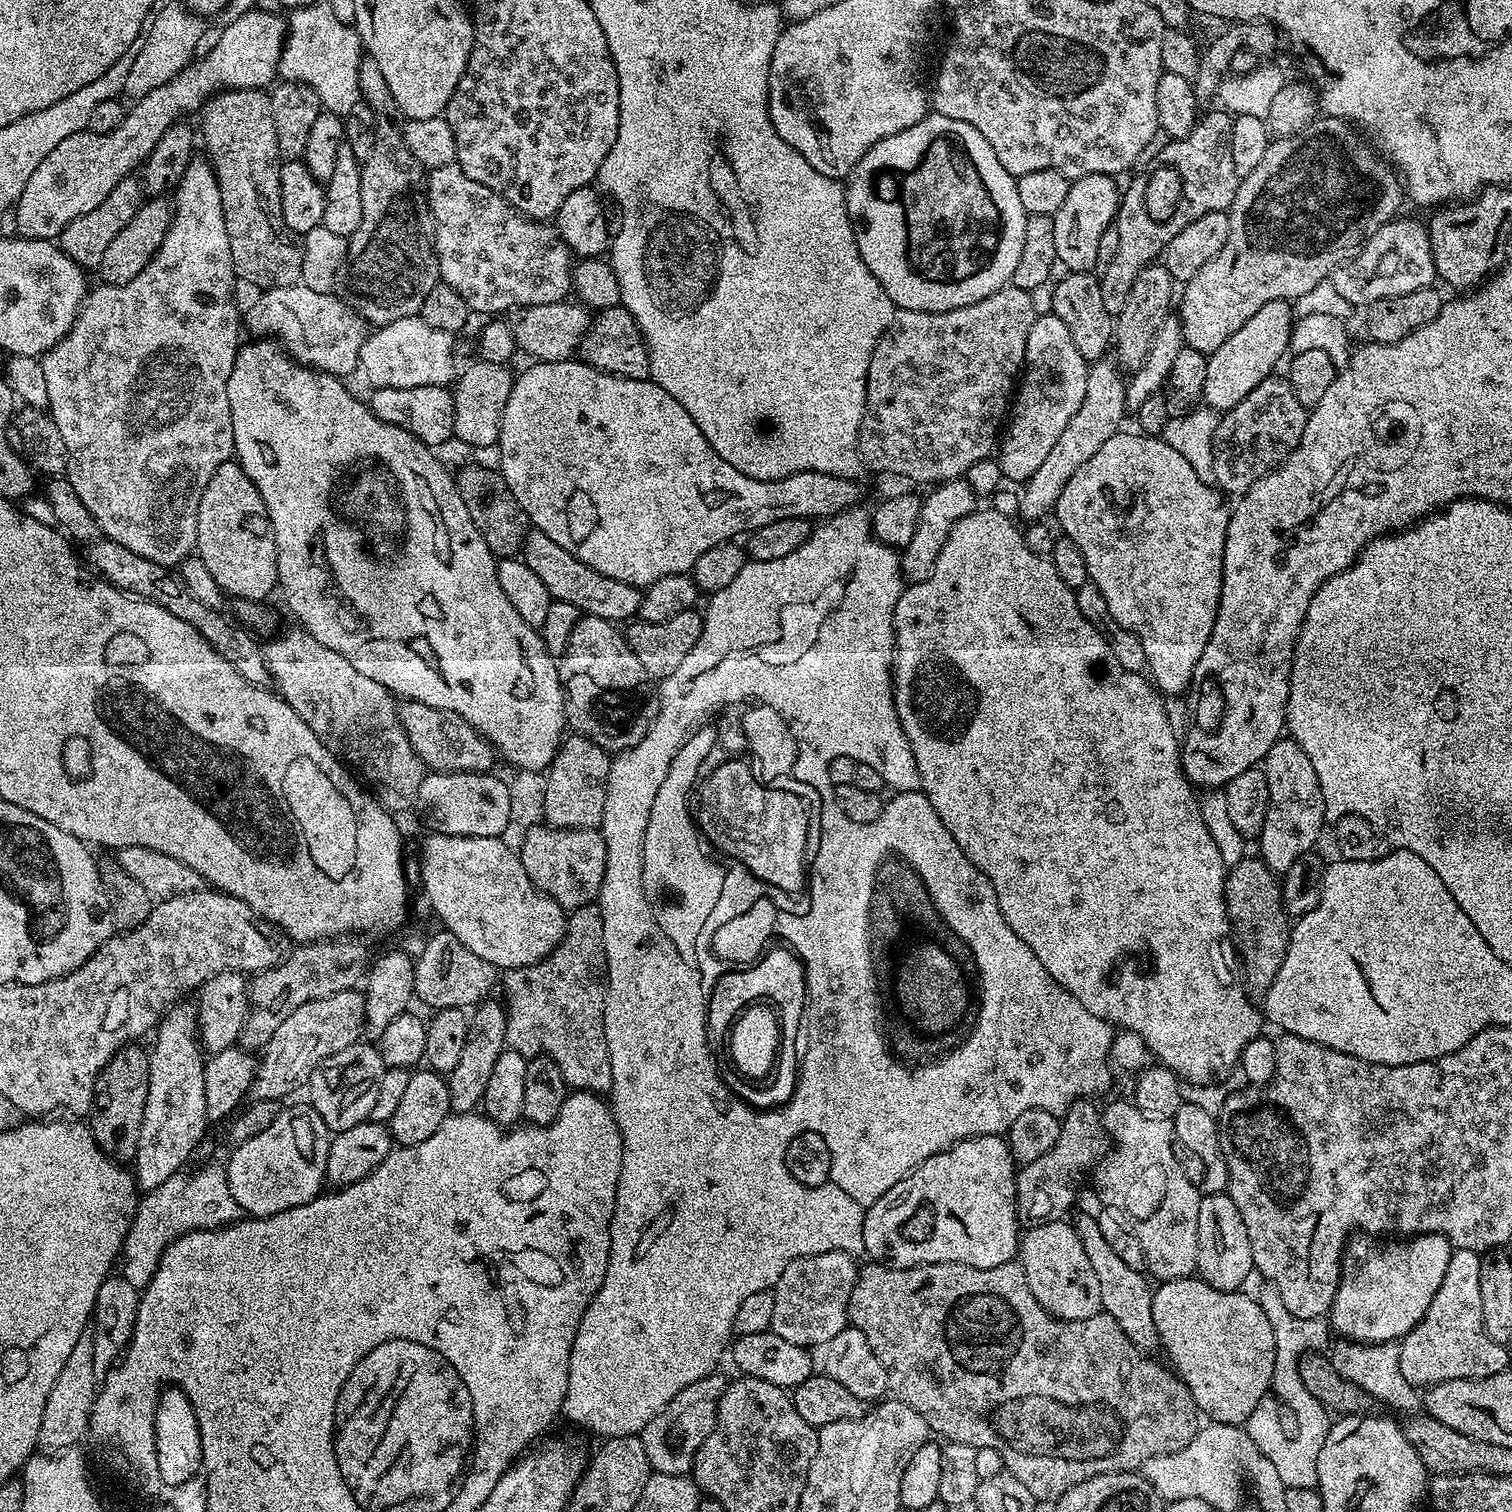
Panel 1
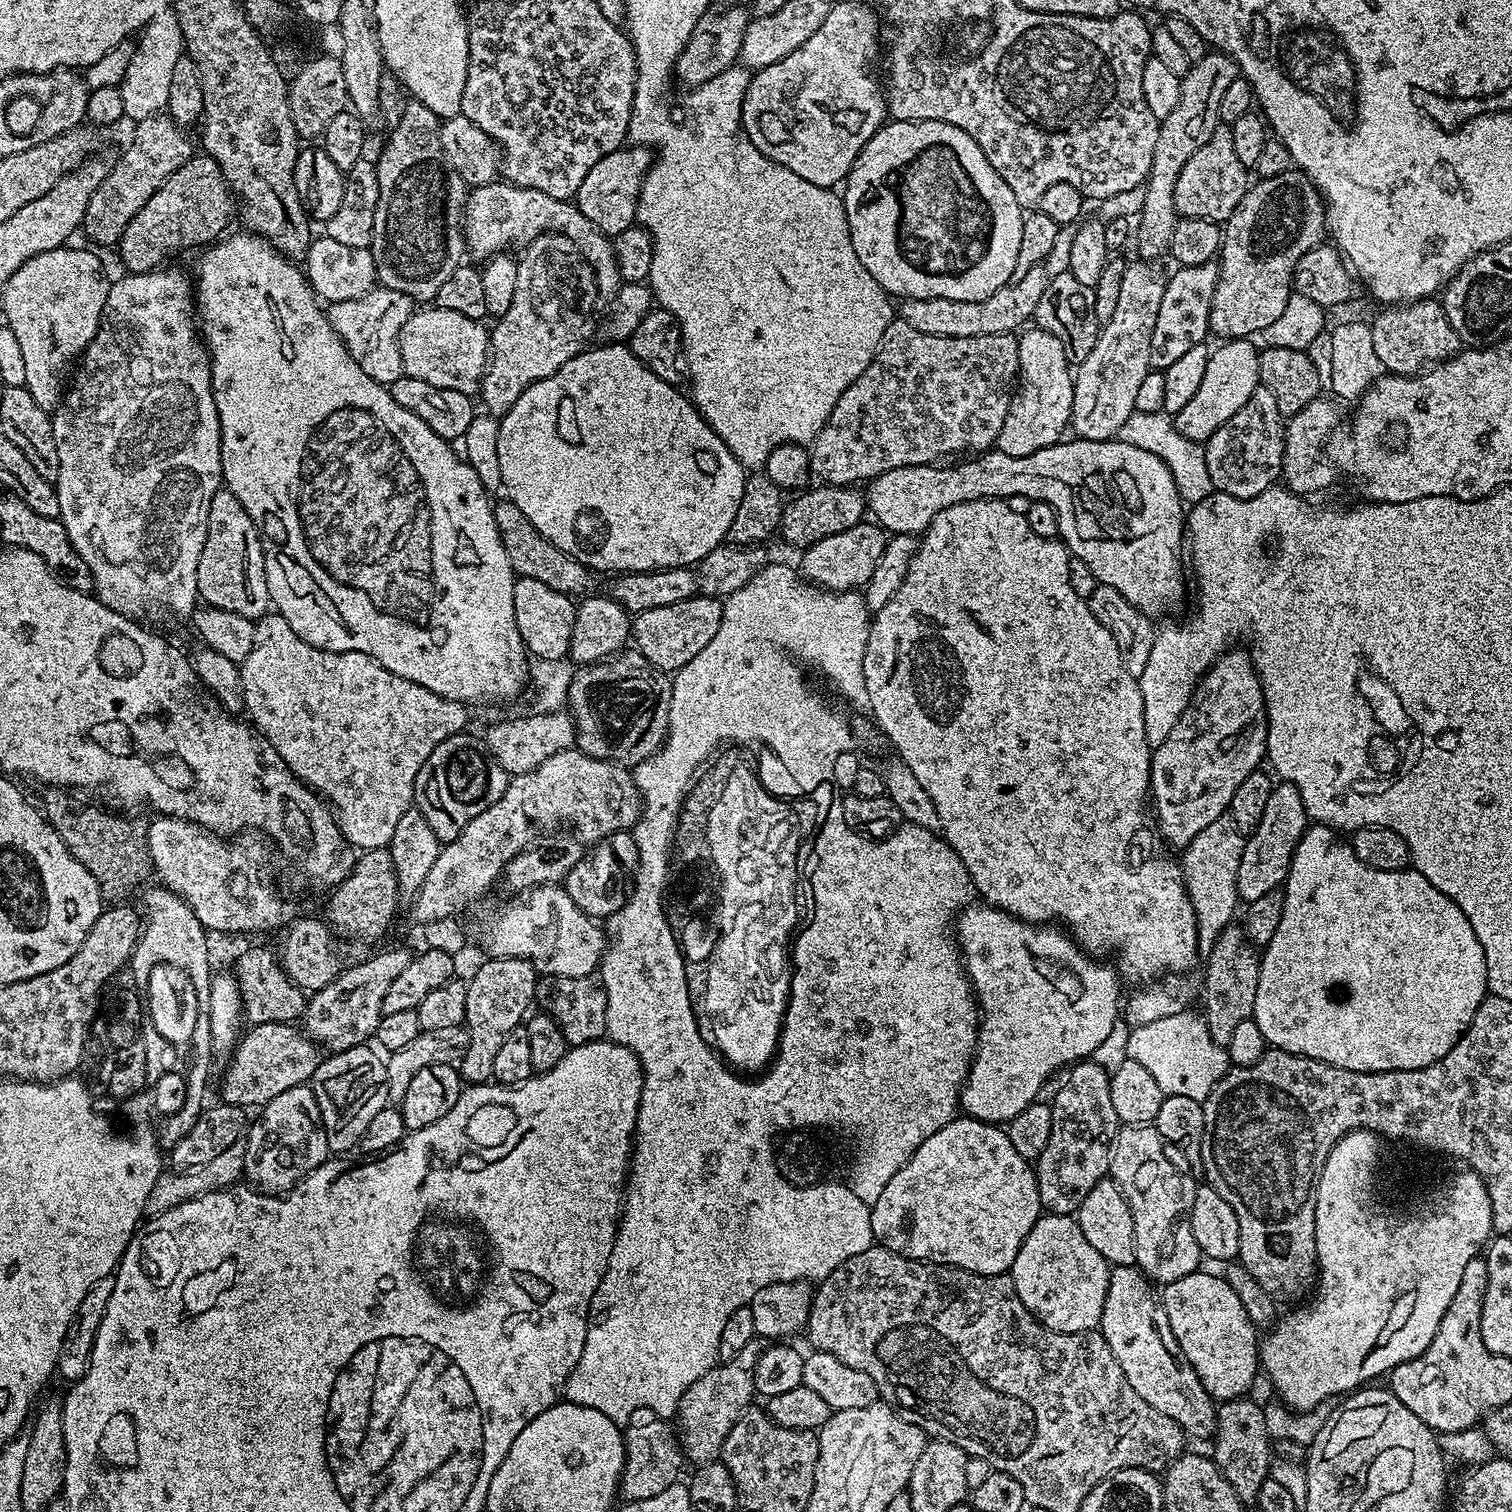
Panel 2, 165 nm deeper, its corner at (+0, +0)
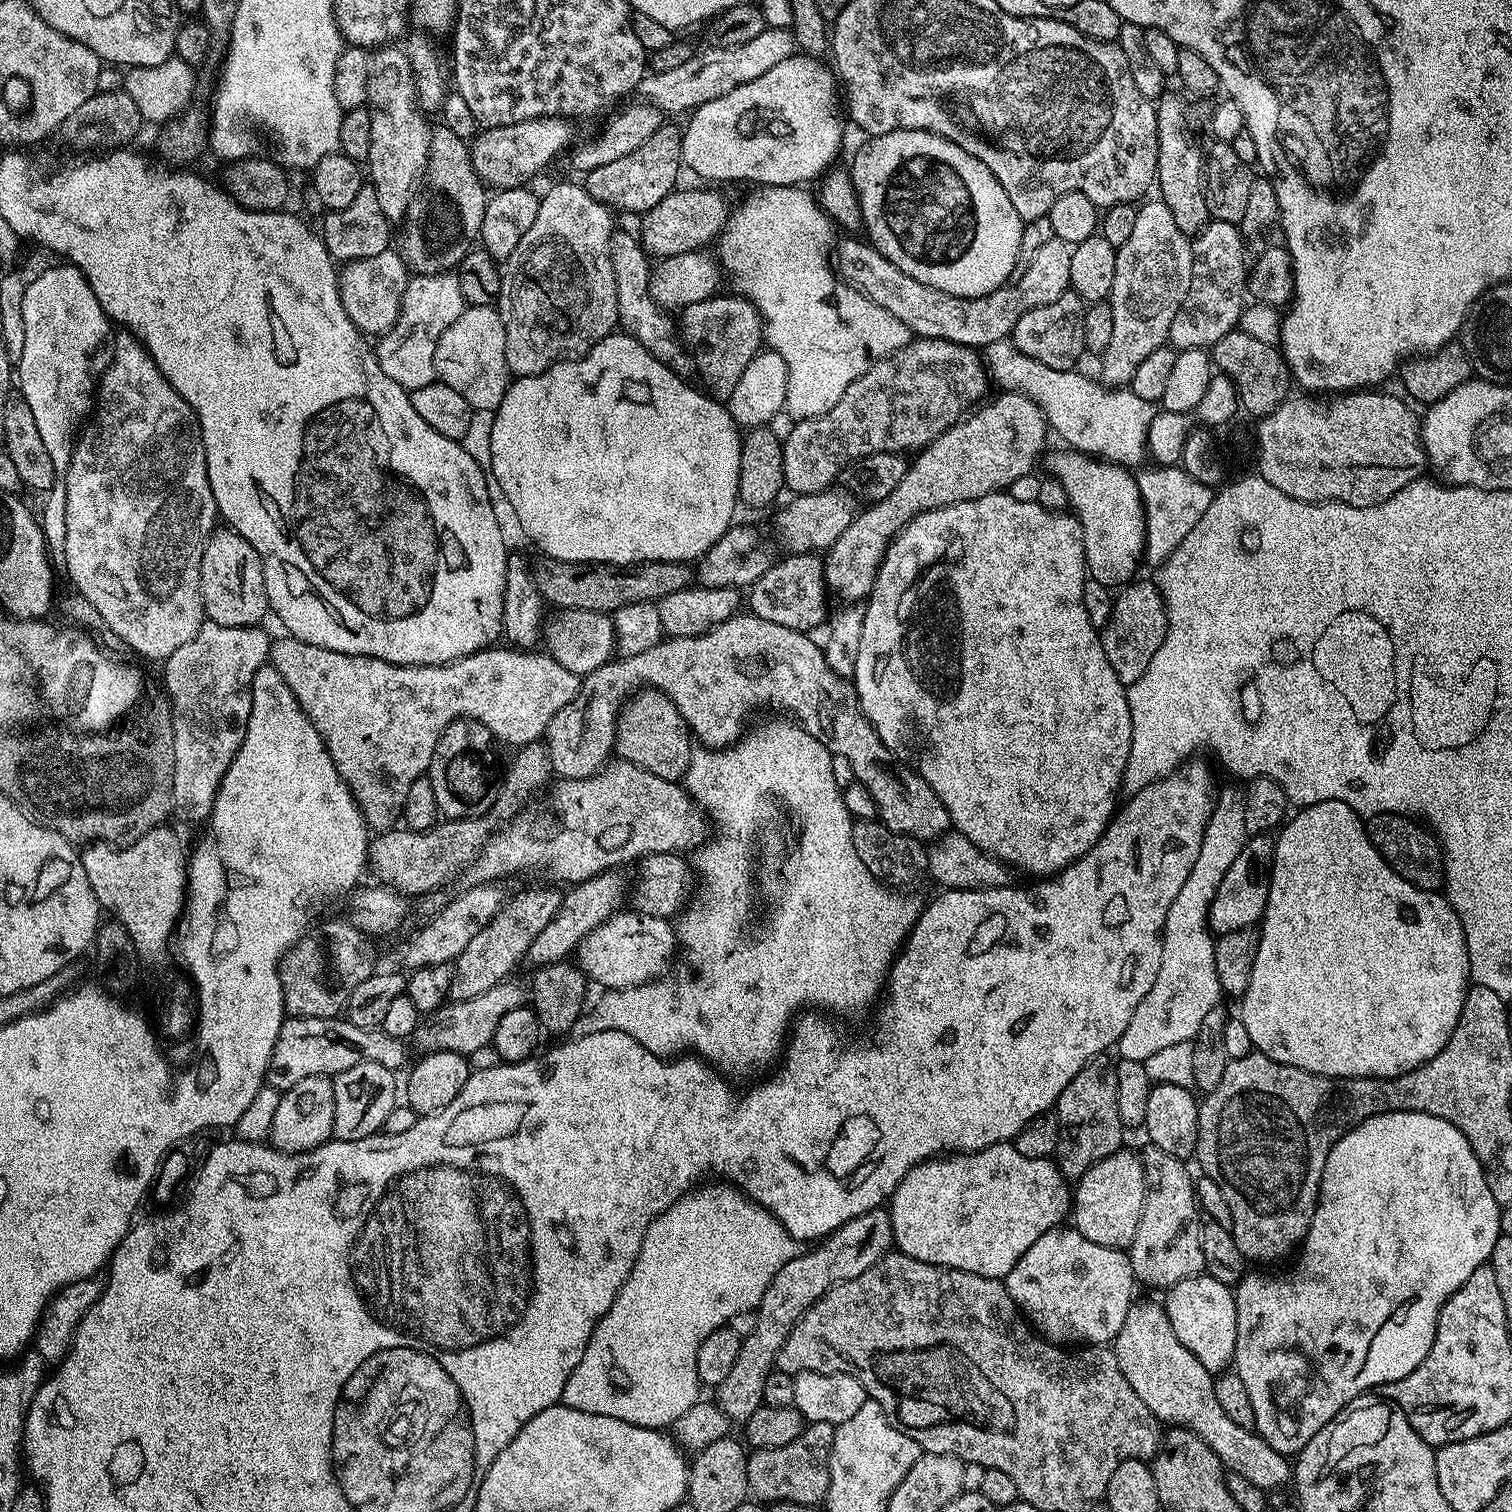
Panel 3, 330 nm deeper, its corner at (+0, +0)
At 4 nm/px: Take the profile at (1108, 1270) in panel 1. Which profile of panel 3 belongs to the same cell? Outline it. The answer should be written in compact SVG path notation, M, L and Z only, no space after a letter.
M1144 1300L1141 1304L1140 1301L1134 1302L1126 1314L1126 1322L1122 1322L1122 1330L1118 1330L1114 1351L1118 1366L1122 1366L1122 1374L1126 1374L1126 1382L1134 1386L1134 1394L1138 1394L1138 1398L1142 1398L1146 1406L1150 1406L1156 1419L1165 1425L1189 1428L1194 1434L1198 1434L1198 1438L1202 1438L1202 1442L1206 1442L1210 1450L1218 1454L1220 1463L1228 1472L1242 1474L1242 1478L1247 1478L1254 1482L1254 1486L1265 1490L1280 1488L1287 1480L1289 1483L1293 1479L1294 1468L1289 1457L1274 1450L1274 1446L1267 1444L1255 1431L1238 1426L1234 1418L1230 1418L1226 1410L1222 1410L1222 1402L1218 1402L1218 1397L1214 1394L1213 1373L1208 1372L1206 1366L1202 1366L1202 1362L1198 1362L1198 1358L1194 1358L1194 1354L1190 1354L1190 1350L1182 1346L1182 1342L1178 1342L1178 1334L1174 1334L1174 1326L1170 1326L1170 1318L1163 1303L1156 1301L1155 1304L1152 1300Z

